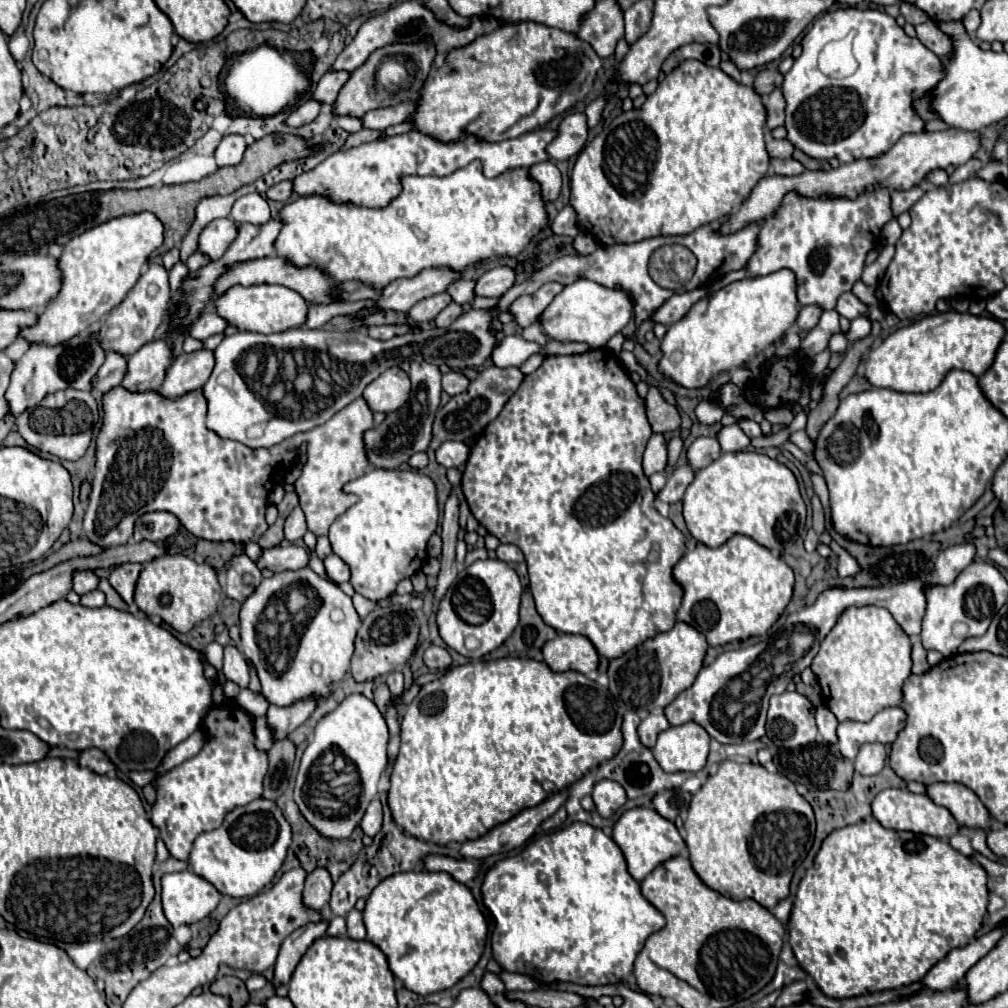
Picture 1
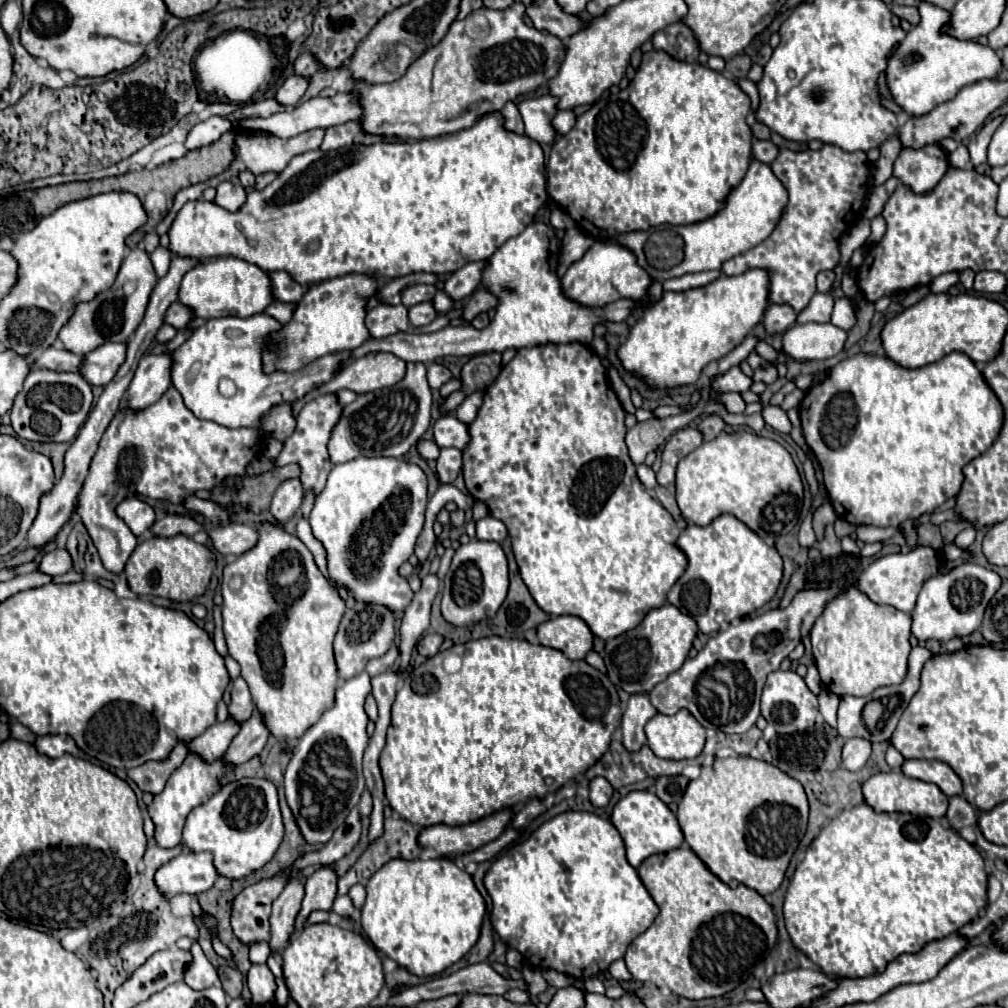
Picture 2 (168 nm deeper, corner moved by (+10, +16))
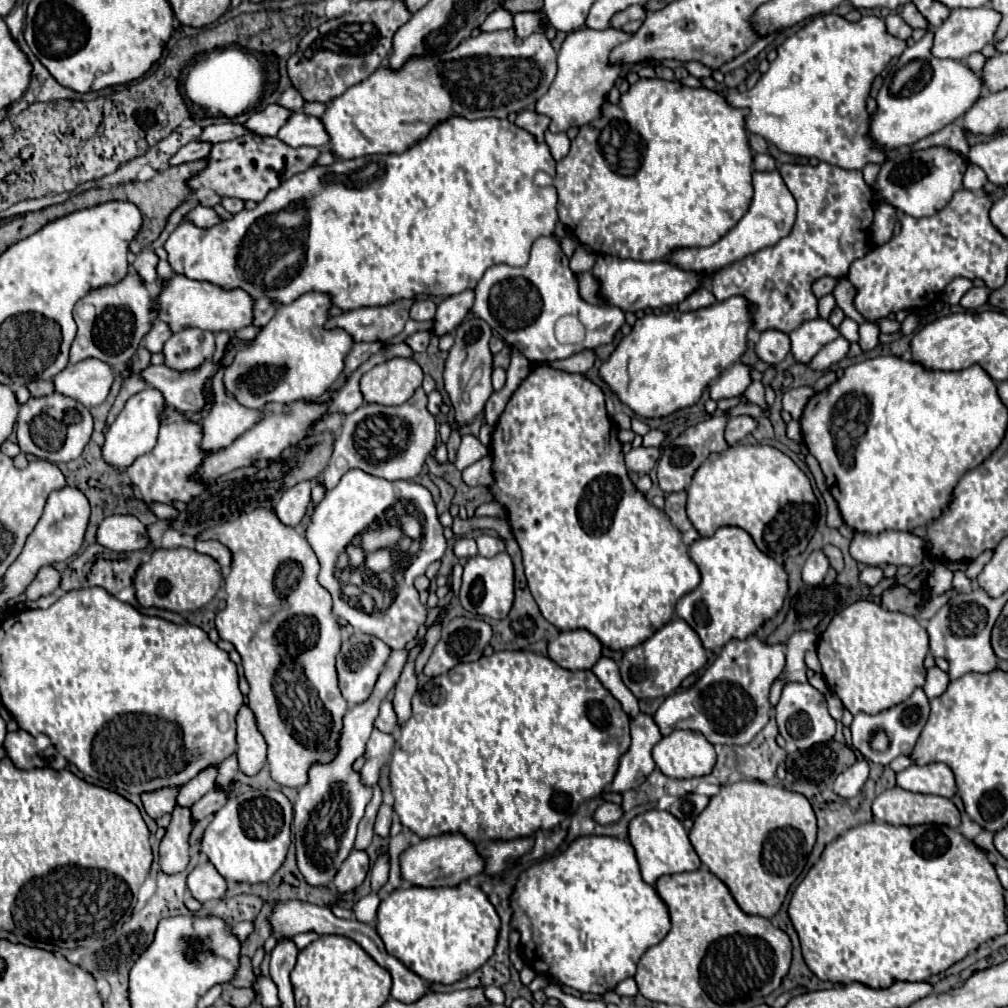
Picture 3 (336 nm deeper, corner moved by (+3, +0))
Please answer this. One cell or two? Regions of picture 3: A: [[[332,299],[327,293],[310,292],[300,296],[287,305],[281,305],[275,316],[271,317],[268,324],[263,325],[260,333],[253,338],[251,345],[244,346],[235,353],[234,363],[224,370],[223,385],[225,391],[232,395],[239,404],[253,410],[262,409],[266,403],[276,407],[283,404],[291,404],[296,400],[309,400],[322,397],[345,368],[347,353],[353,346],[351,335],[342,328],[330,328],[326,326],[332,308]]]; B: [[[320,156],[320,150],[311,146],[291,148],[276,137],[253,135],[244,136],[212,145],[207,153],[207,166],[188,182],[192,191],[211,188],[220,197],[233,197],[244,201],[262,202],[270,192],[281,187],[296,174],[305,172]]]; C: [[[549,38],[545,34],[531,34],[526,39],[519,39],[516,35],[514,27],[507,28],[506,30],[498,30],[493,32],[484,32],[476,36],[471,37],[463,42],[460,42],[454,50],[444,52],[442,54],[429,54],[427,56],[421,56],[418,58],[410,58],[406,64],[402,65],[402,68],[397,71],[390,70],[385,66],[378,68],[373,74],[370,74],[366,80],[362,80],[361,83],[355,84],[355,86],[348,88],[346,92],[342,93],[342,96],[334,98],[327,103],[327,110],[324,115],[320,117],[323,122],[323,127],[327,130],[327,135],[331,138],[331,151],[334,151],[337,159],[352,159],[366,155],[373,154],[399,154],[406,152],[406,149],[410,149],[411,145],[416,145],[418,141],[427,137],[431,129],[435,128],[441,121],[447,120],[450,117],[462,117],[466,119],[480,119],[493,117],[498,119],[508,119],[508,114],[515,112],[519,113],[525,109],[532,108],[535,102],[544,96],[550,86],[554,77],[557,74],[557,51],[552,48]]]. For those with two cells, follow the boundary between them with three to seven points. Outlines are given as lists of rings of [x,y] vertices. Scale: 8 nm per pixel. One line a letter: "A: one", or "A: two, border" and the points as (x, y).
A: one
B: one
C: one

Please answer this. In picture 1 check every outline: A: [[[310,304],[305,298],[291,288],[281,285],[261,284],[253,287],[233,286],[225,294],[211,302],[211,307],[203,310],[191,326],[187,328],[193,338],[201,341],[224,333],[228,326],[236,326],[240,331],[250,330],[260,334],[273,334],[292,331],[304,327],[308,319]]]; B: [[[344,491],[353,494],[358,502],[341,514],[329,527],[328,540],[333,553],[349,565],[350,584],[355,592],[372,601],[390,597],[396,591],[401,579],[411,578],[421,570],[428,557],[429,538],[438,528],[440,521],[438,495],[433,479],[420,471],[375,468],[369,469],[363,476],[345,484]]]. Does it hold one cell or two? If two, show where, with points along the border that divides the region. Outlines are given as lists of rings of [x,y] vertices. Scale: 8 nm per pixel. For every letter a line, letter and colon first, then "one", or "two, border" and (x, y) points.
A: two, border (210, 307), (220, 315), (229, 325)
B: one

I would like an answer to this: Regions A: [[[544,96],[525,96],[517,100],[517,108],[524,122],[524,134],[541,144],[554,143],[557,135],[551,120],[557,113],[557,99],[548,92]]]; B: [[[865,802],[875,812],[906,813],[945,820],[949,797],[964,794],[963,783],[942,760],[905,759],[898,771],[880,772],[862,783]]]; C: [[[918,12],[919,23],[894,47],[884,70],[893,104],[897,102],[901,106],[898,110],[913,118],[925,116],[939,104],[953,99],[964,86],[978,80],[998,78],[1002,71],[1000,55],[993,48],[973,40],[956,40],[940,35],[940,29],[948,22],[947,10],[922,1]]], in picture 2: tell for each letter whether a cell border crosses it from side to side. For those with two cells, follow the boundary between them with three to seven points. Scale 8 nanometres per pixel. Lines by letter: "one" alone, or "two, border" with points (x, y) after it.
A: one
B: two, border (899, 770), (909, 777), (934, 783), (948, 797)
C: one

